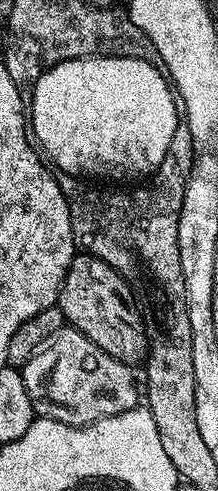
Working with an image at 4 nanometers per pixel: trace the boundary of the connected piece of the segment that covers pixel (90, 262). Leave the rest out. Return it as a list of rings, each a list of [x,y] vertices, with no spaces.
[[[87,251],[77,252],[64,276],[58,302],[64,320],[71,328],[86,335],[86,339],[125,363],[139,362],[146,353],[140,315],[132,299],[132,289],[102,259]]]

